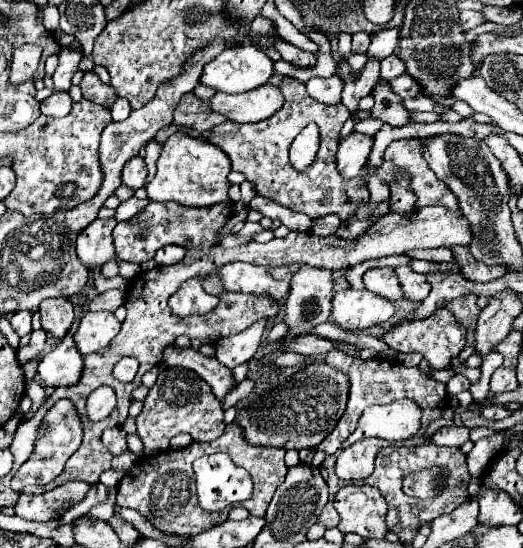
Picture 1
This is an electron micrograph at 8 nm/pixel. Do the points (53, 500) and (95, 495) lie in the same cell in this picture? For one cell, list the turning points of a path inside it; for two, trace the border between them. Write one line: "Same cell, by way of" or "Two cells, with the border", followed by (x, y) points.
Two cells, with the border (58, 519), (62, 518), (69, 511), (69, 508), (81, 503), (86, 498), (91, 486)

